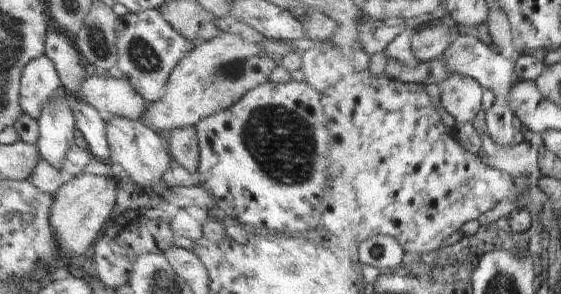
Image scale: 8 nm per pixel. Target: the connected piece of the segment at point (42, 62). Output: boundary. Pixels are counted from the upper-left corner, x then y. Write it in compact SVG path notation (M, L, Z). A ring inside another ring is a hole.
M44 54L30 61L19 78L19 105L24 114L35 121L41 115L43 105L54 96L62 94L61 80L54 63Z

